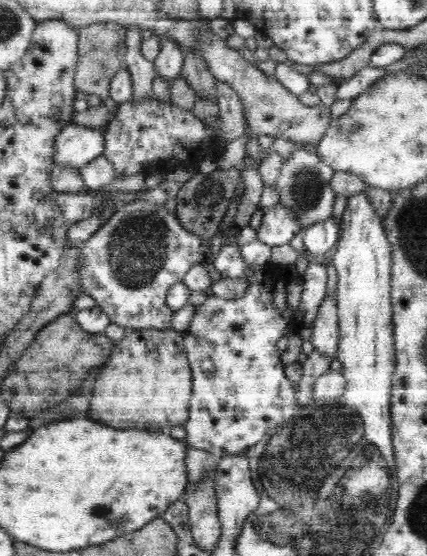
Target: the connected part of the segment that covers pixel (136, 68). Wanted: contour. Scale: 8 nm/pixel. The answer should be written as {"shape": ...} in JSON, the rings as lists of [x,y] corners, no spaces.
{"shape":[[[127,26],[127,50],[124,56],[126,71],[131,75],[132,80],[132,99],[141,101],[147,100],[152,96],[153,78],[156,70],[154,62],[145,58],[142,53],[142,40],[138,26]]]}

